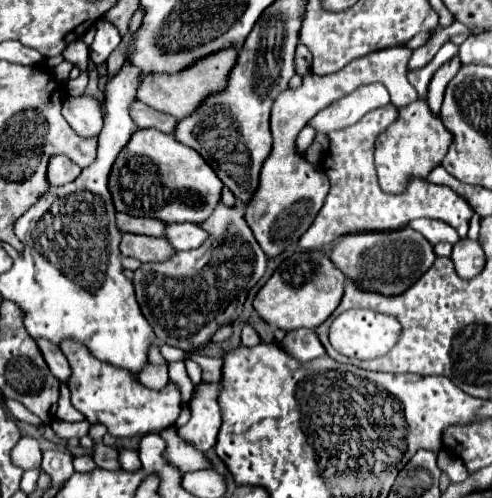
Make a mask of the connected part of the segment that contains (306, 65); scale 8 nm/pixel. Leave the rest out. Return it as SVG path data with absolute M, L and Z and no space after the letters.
M298 44L298 50L296 50L296 72L300 76L308 74L310 72L310 64L312 64L312 56L308 54L308 48L304 44Z

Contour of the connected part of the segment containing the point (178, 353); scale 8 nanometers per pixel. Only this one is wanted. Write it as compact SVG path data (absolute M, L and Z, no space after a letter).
M162 344L160 346L160 354L164 356L166 362L172 362L172 360L180 360L184 358L184 352L180 348L174 348L174 346L168 346L168 344Z

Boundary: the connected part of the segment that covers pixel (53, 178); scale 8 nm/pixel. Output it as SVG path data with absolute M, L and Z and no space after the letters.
M52 156L50 166L48 166L48 180L52 186L62 186L62 184L76 180L80 172L82 172L82 168L76 166L66 156Z

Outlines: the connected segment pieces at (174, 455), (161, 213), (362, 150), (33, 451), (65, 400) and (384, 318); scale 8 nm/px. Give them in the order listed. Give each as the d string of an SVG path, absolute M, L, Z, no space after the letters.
M166 428L164 430L164 440L168 444L164 456L178 466L182 472L196 472L196 470L208 470L212 468L212 462L204 452L200 452L196 446L190 442L182 440L176 432L176 428Z
M158 130L136 132L132 142L128 142L128 146L120 152L118 162L112 166L108 186L118 212L158 218L166 224L202 224L218 206L224 188L216 172L196 150L176 142L172 134Z
M392 104L368 112L360 122L354 126L348 126L344 130L336 130L330 134L330 152L324 160L324 172L330 178L330 192L326 196L324 208L316 216L314 224L304 232L300 238L300 246L306 250L318 250L322 246L328 246L328 236L344 236L354 232L384 232L384 230L398 230L408 226L408 222L416 218L434 218L450 224L458 230L460 238L467 237L470 218L474 216L474 210L468 206L466 200L462 200L456 192L448 190L446 186L430 184L422 178L414 178L408 184L408 190L404 194L392 196L384 194L378 186L376 168L374 168L374 140L378 134L388 128L396 120L396 108Z
M22 436L16 444L16 448L12 450L12 462L16 462L16 466L20 466L24 470L36 468L40 464L40 458L42 458L42 452L38 446L38 440L34 440L30 436Z
M60 382L60 400L58 400L58 412L56 416L60 420L66 420L66 422L78 422L78 420L84 420L84 414L80 414L72 402L70 402L70 392L68 392L68 386L64 382Z
M346 310L332 322L332 346L344 356L352 358L378 358L384 356L400 338L400 324L388 314L374 310Z

